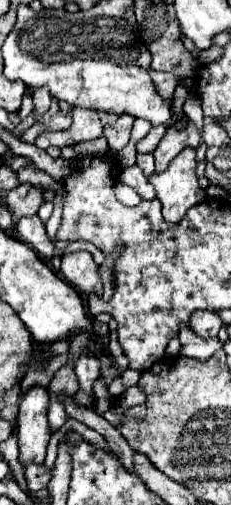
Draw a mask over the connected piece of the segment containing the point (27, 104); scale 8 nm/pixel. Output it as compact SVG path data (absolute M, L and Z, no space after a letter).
M27 87L26 93L24 94L24 97L22 100L21 107L18 111L18 115L21 121L27 118L29 114L32 112L32 110L34 109L32 95L33 95L33 89L30 87Z

